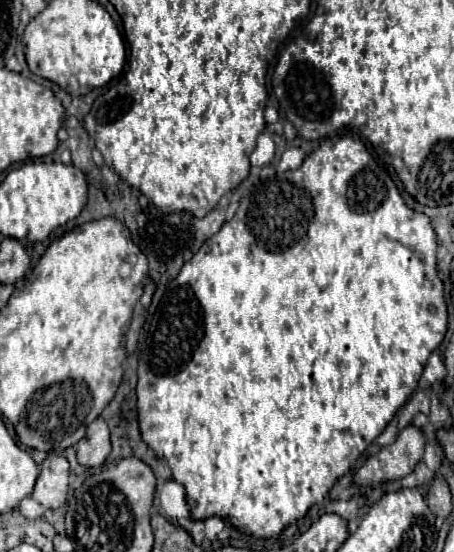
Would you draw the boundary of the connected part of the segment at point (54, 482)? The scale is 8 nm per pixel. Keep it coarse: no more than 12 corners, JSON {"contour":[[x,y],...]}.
{"contour":[[49,454],[33,488],[43,508],[65,504],[69,462]]}

